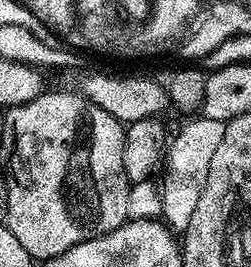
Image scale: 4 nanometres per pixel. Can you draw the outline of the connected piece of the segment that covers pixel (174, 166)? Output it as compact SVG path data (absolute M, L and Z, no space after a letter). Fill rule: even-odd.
M198 117L190 121L178 134L171 136L161 170L160 196L162 199L161 220L171 230L181 231L188 227L192 211L196 211L196 202L200 200L200 191L204 191L208 179L208 167L212 167L212 155L216 155L216 146L224 139L225 121Z

